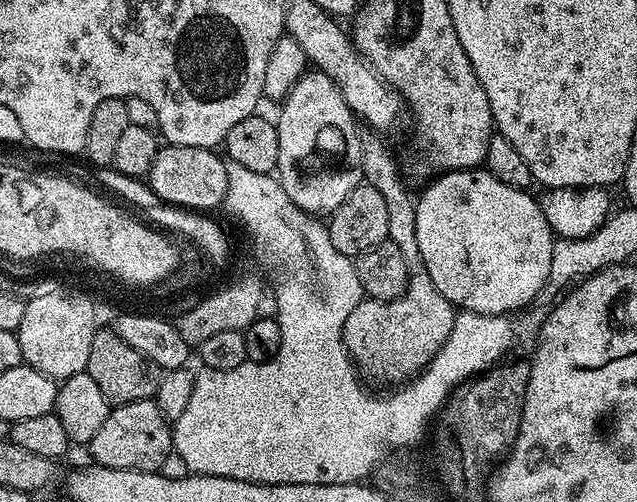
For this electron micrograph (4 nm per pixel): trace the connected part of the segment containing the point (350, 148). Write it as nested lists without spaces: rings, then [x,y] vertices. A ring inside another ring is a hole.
[[[306,71],[299,83],[295,83],[295,87],[285,94],[279,109],[281,114],[275,117],[279,135],[279,163],[275,173],[283,191],[287,191],[291,203],[306,215],[333,214],[343,199],[347,199],[347,195],[351,195],[351,191],[355,191],[355,187],[363,181],[363,133],[357,130],[358,118],[354,117],[351,107],[347,107],[347,99],[343,99],[339,87],[335,87],[332,79],[320,71]]]

